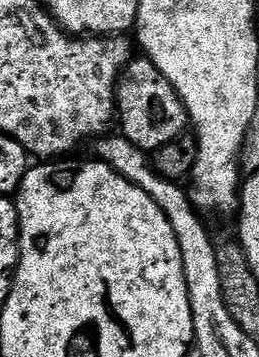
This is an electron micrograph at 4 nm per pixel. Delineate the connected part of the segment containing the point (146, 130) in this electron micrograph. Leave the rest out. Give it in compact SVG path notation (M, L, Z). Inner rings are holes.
M144 56L134 57L119 75L115 91L115 118L117 122L121 121L120 133L126 140L134 142L146 152L180 139L181 129L187 126L185 106Z

